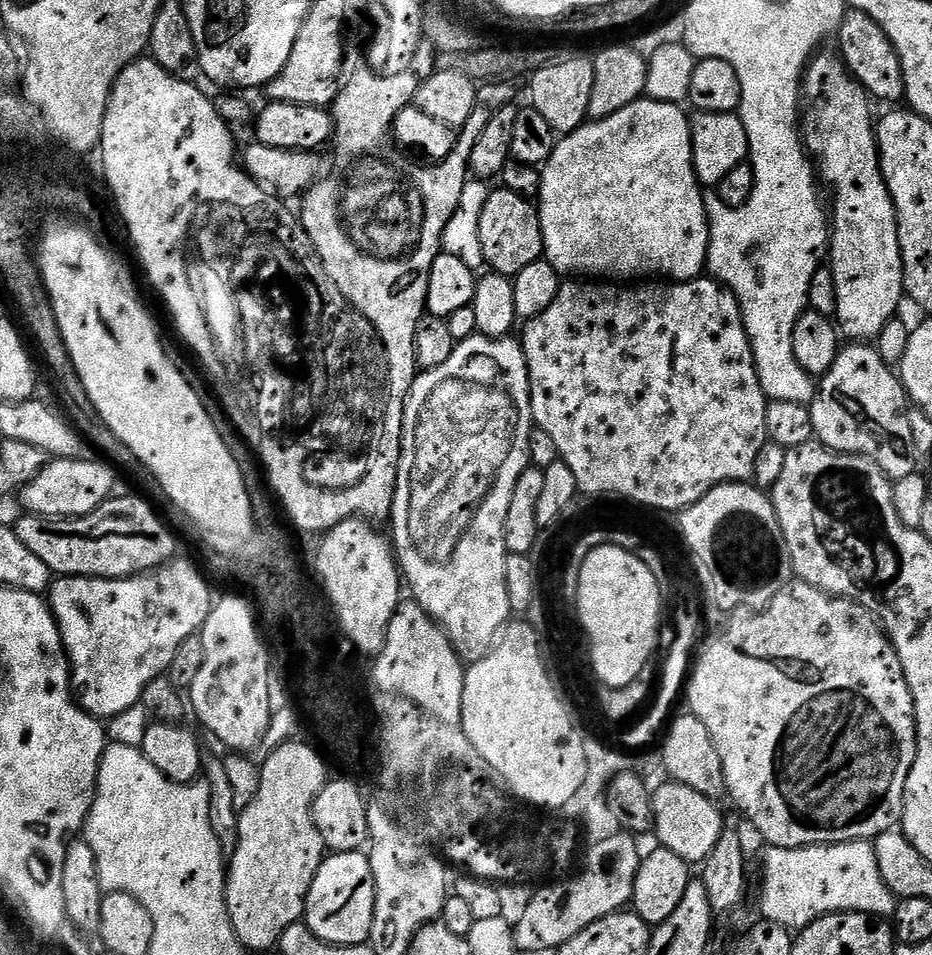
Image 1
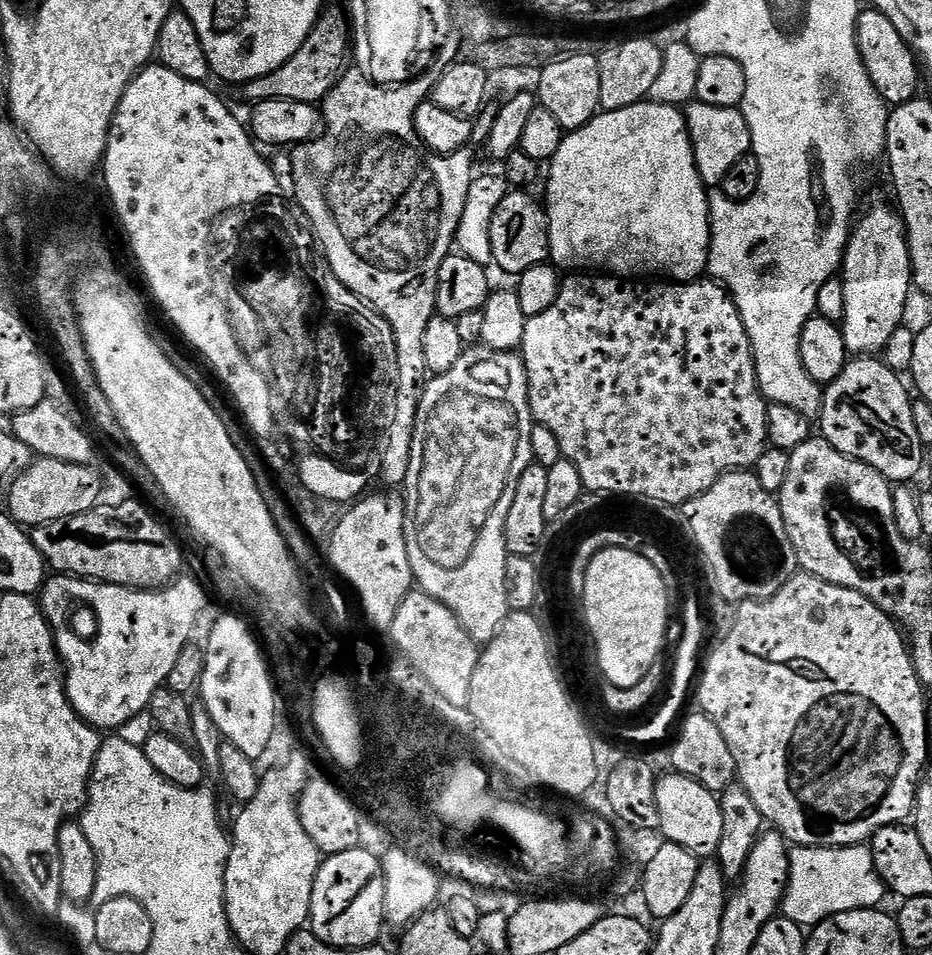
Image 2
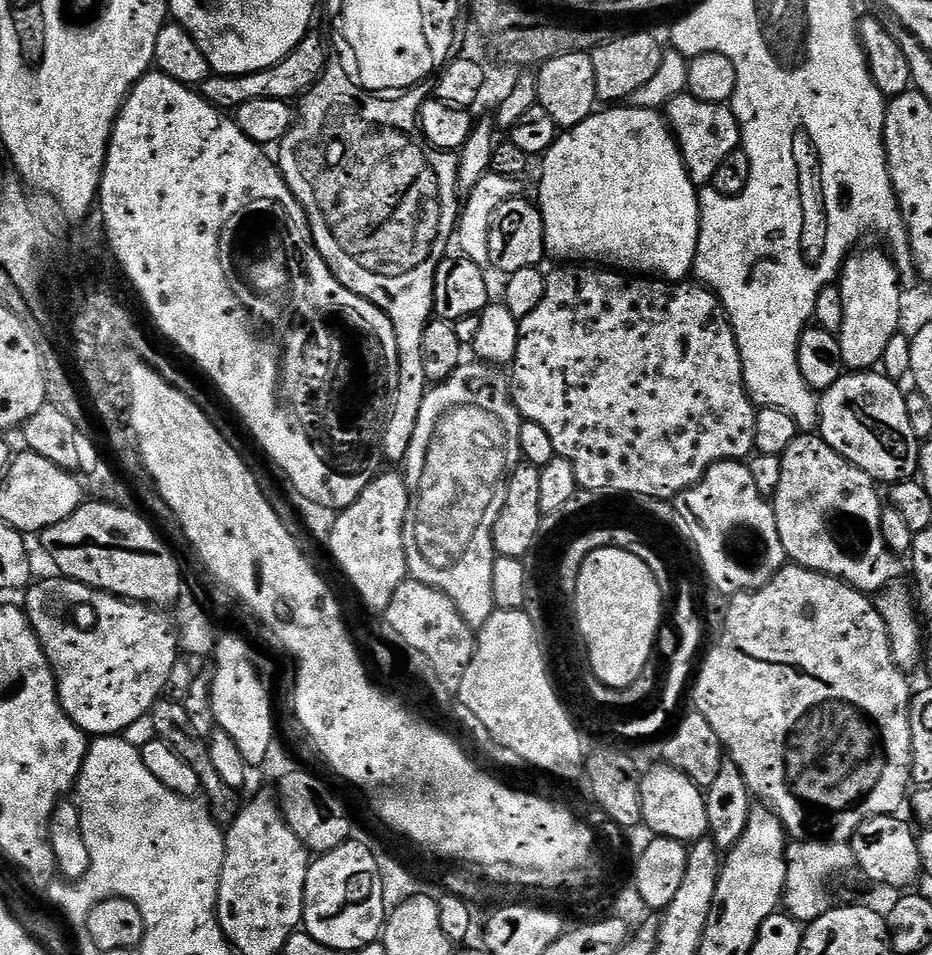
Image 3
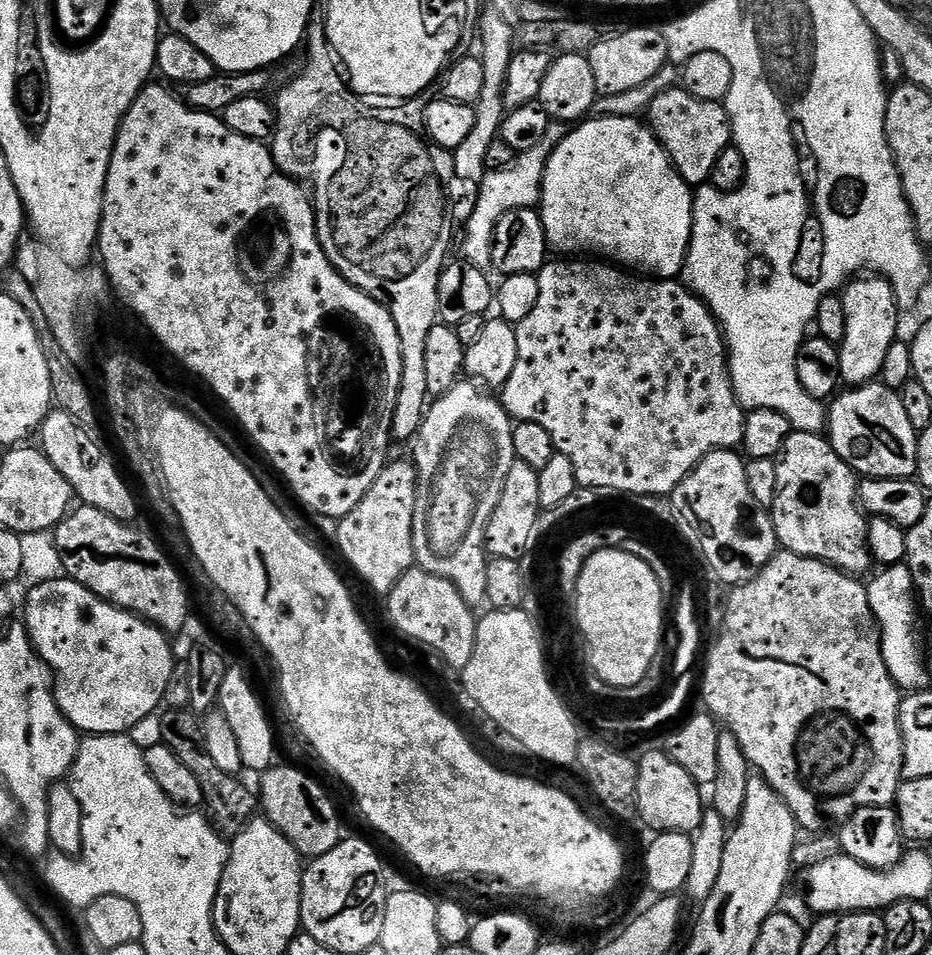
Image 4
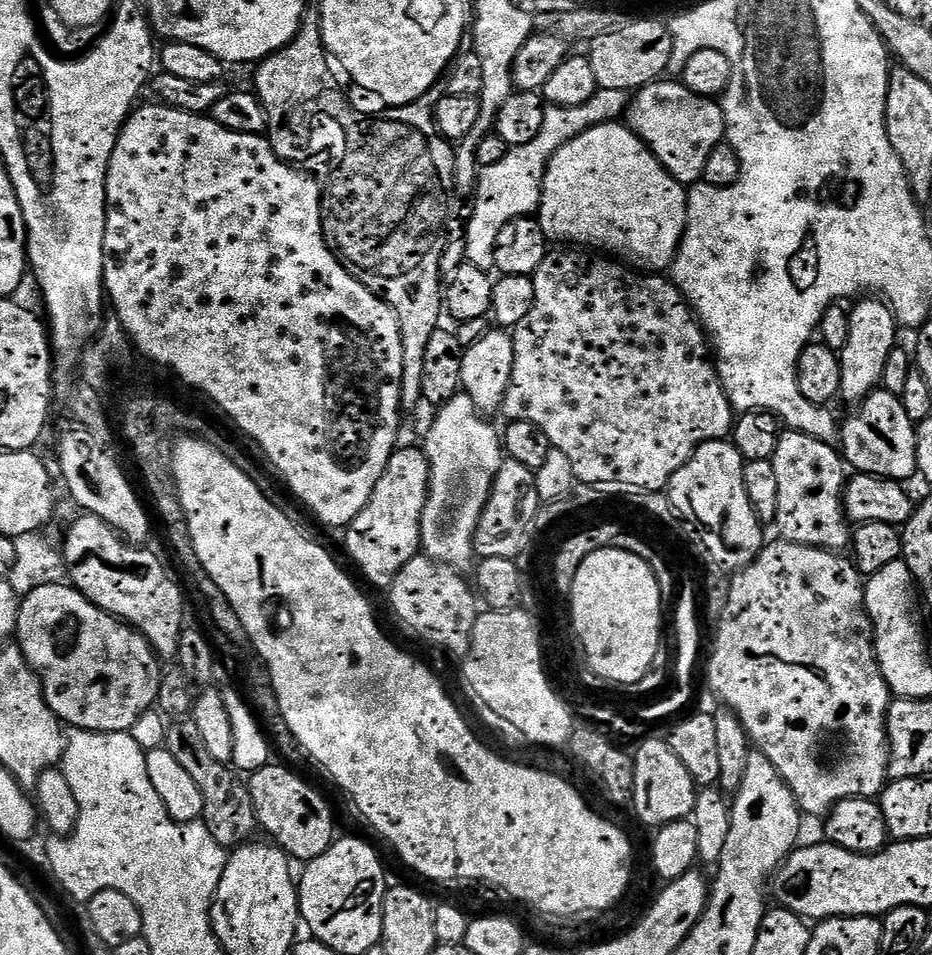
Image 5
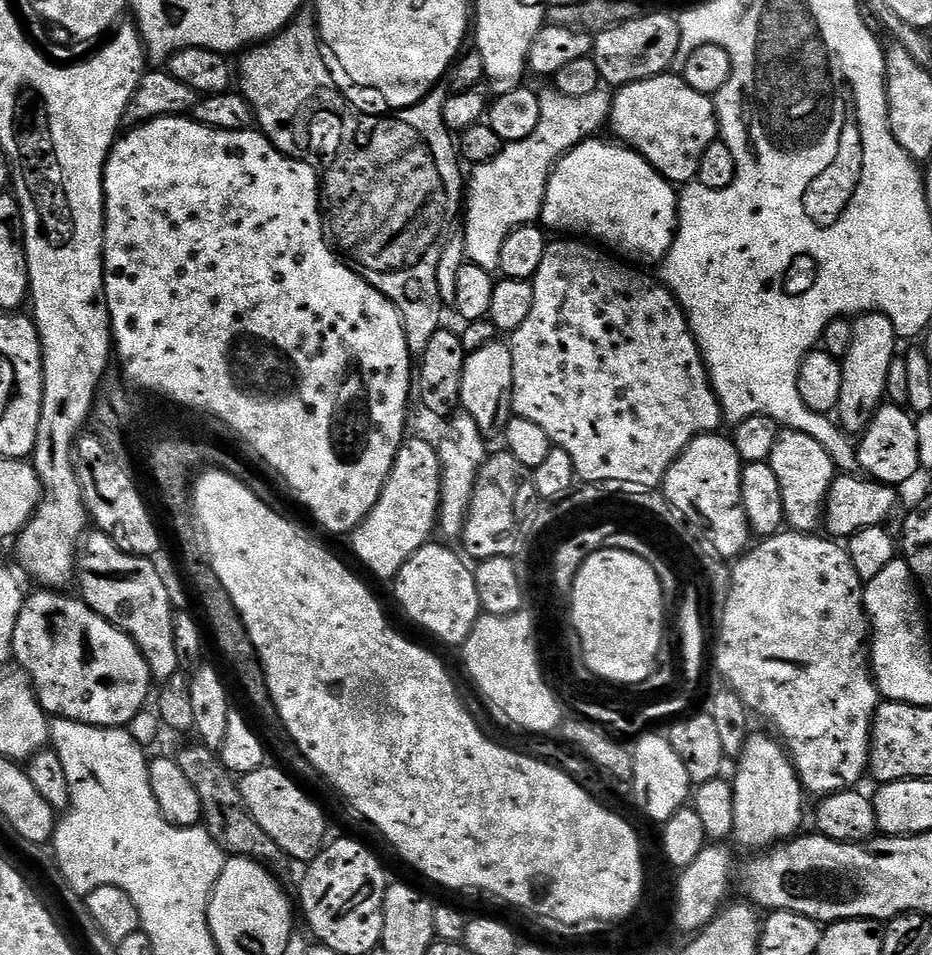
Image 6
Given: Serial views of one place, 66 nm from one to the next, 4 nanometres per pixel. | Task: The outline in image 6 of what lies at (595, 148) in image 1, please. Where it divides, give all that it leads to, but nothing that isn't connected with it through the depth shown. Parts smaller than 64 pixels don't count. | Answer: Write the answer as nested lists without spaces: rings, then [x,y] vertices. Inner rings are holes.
[[[600,139],[584,140],[577,148],[571,148],[565,156],[561,156],[556,163],[544,195],[543,227],[548,230],[553,228],[556,234],[575,234],[601,245],[609,244],[604,246],[609,249],[617,248],[612,250],[621,257],[631,258],[633,261],[645,260],[646,263],[655,265],[663,261],[676,240],[676,226],[680,223],[677,189],[661,172],[654,170],[654,166],[650,166],[646,158],[639,156],[628,145],[613,142],[611,139]]]

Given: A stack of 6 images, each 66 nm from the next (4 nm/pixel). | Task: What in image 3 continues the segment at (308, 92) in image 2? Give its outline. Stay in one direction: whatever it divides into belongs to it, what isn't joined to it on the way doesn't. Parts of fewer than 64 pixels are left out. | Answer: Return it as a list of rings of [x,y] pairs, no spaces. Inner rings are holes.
[[[315,34],[305,36],[304,41],[296,47],[288,57],[266,70],[258,70],[254,74],[245,76],[208,76],[206,82],[199,85],[198,91],[206,102],[213,104],[221,110],[234,110],[246,102],[255,100],[287,100],[295,101],[309,92],[324,73],[330,57],[329,50],[324,49],[324,44]]]

